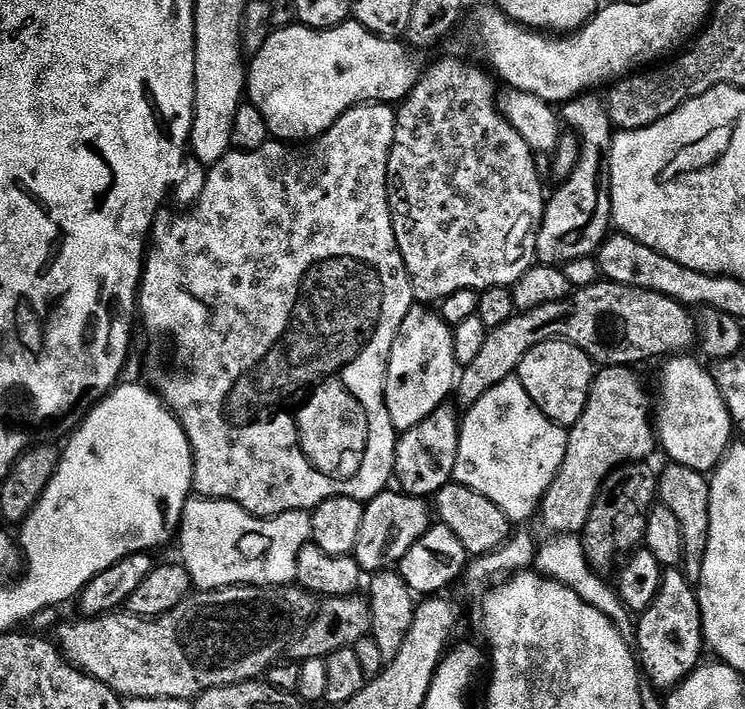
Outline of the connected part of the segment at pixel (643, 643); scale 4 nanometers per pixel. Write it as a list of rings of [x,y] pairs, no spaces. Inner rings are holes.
[[[669,568],[665,571],[658,594],[654,602],[645,612],[639,613],[636,624],[636,640],[634,636],[634,648],[638,653],[638,663],[642,669],[645,681],[649,680],[656,688],[668,688],[675,690],[701,667],[700,655],[706,652],[706,641],[704,639],[704,627],[702,626],[702,614],[700,613],[700,597],[697,589],[683,576],[680,568]]]

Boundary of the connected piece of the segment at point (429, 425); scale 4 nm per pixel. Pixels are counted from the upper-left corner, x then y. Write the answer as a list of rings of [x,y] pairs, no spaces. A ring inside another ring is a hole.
[[[448,402],[443,403],[424,421],[399,433],[394,480],[396,484],[400,483],[400,492],[408,496],[432,498],[448,484],[453,483],[454,466],[458,462],[462,416],[450,405]]]

